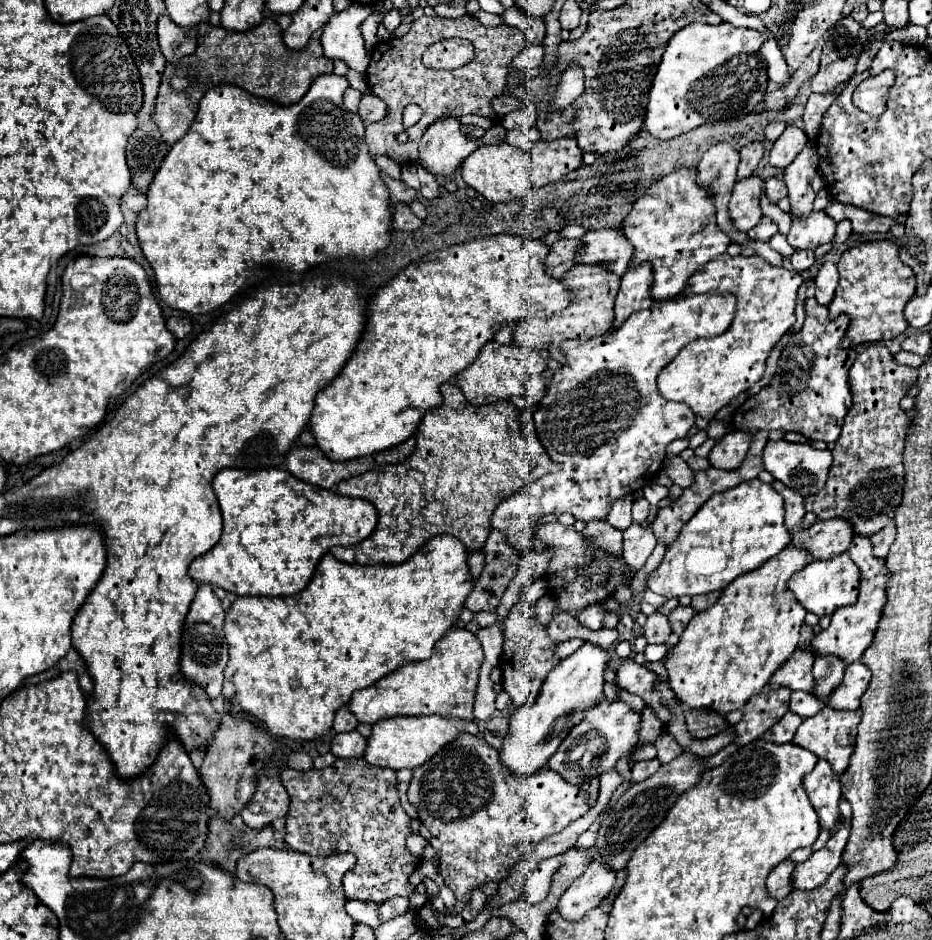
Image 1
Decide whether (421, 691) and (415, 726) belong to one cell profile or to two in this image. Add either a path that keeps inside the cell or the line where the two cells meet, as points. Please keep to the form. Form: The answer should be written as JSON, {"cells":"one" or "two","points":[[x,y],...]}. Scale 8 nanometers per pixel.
{"cells":"two","points":[[372,726],[377,721],[389,717],[398,716],[442,715],[447,719],[476,722]]}

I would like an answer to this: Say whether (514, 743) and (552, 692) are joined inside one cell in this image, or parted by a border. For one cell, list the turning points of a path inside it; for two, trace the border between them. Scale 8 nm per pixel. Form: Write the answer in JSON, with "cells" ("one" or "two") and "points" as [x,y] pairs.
{"cells":"one","points":[[530,740],[555,700]]}

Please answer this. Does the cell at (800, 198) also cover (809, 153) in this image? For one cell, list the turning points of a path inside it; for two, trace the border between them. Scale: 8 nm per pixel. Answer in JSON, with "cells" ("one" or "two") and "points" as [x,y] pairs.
{"cells":"one","points":[[799,198],[793,175]]}

